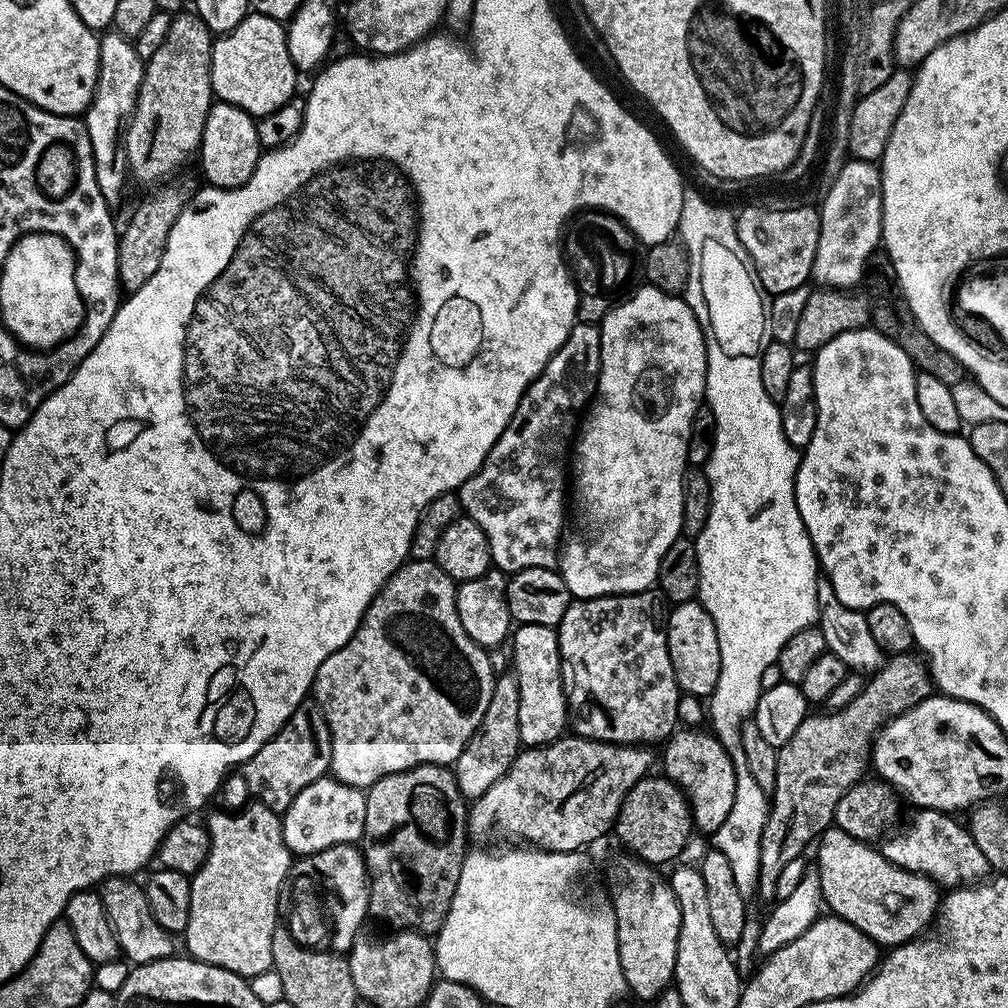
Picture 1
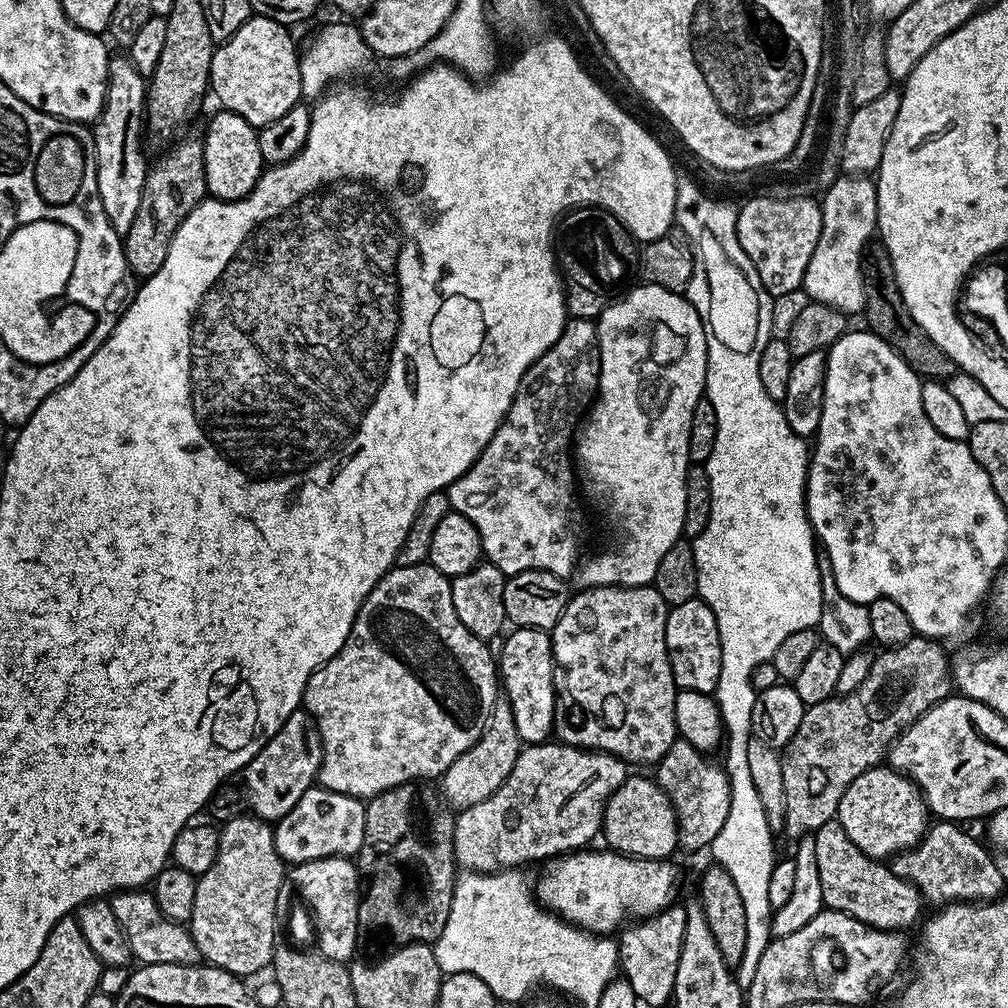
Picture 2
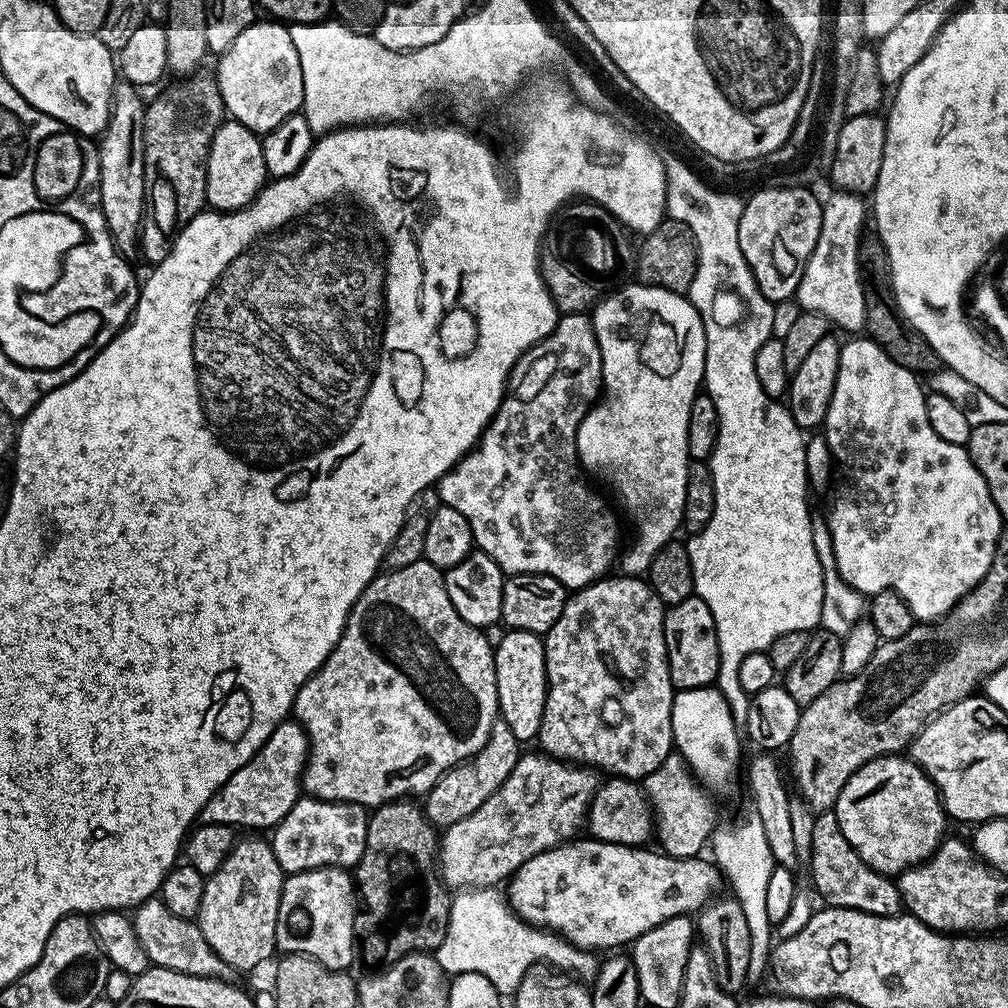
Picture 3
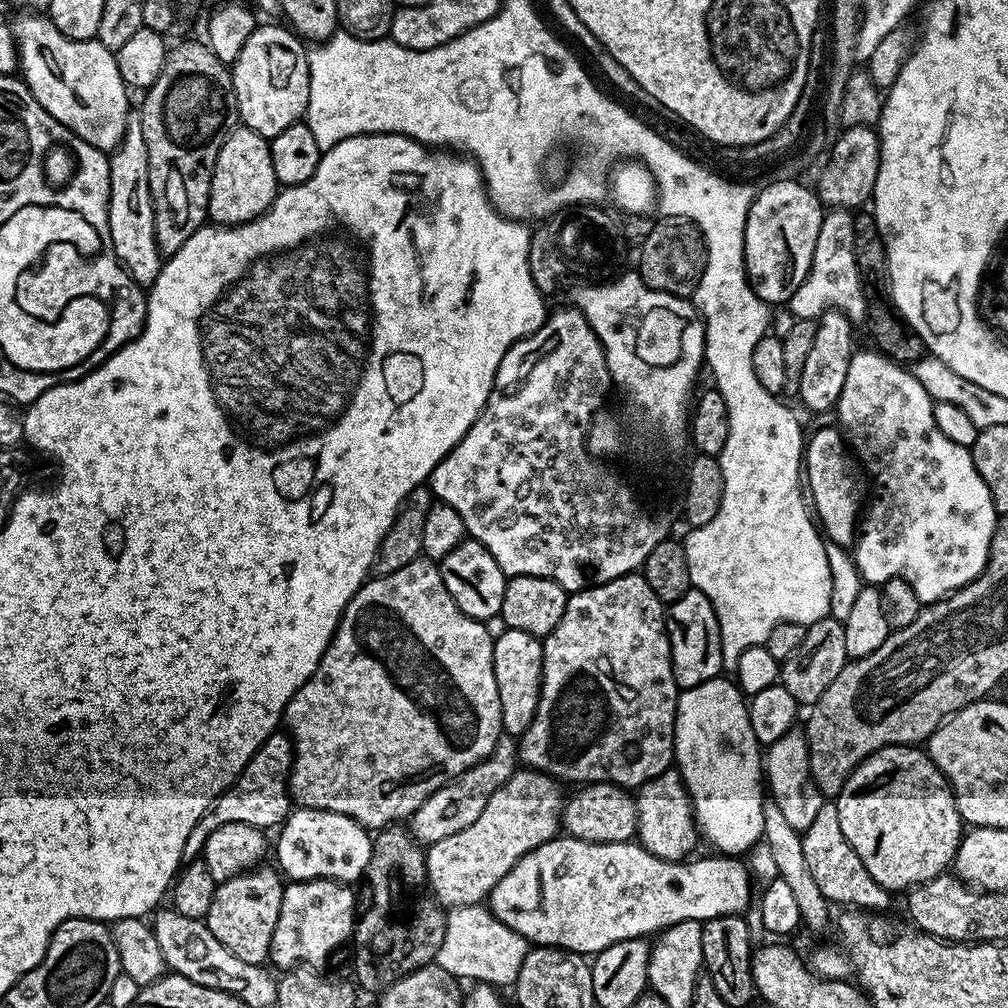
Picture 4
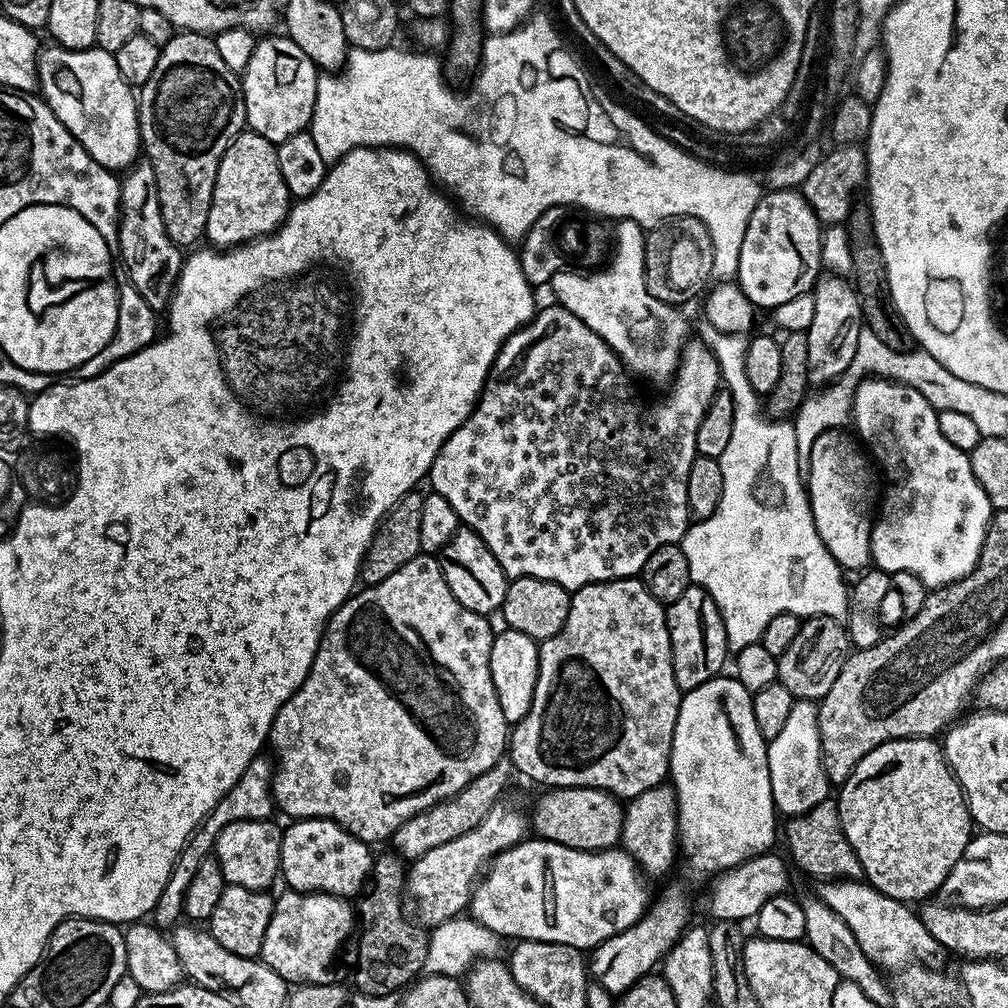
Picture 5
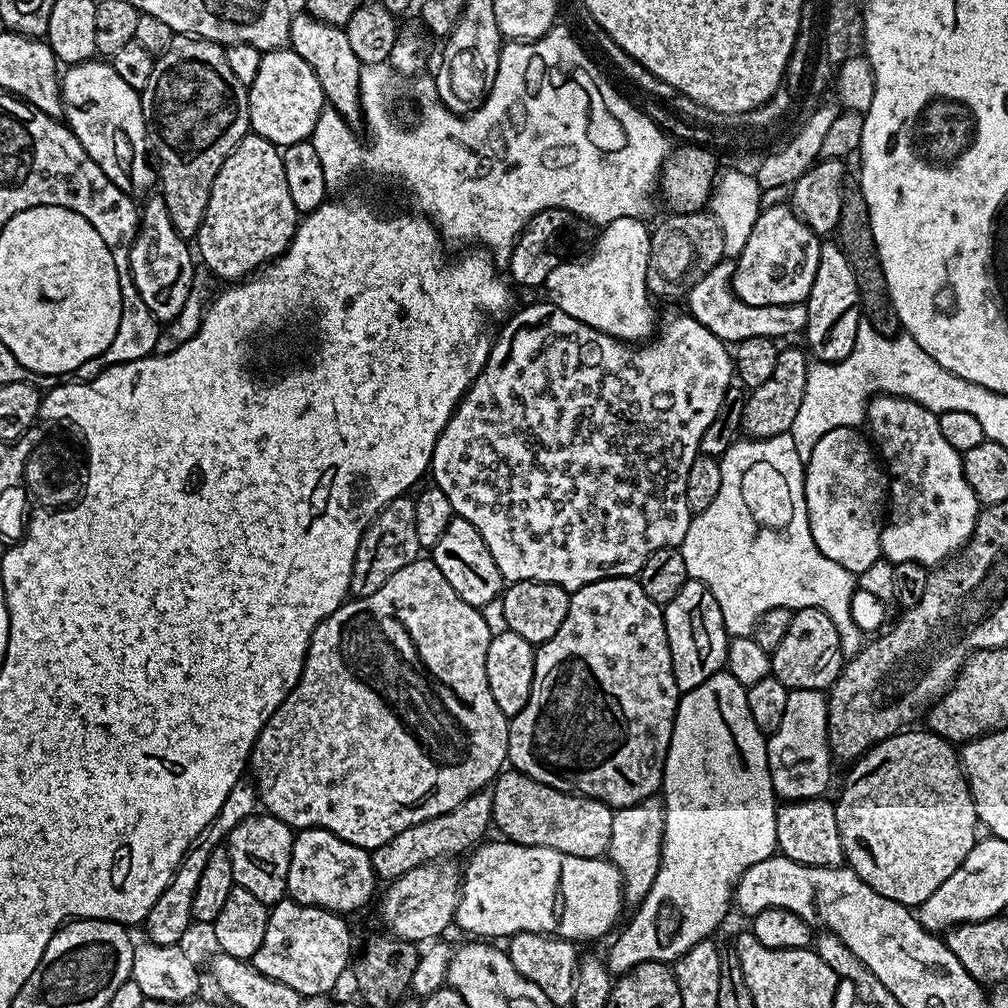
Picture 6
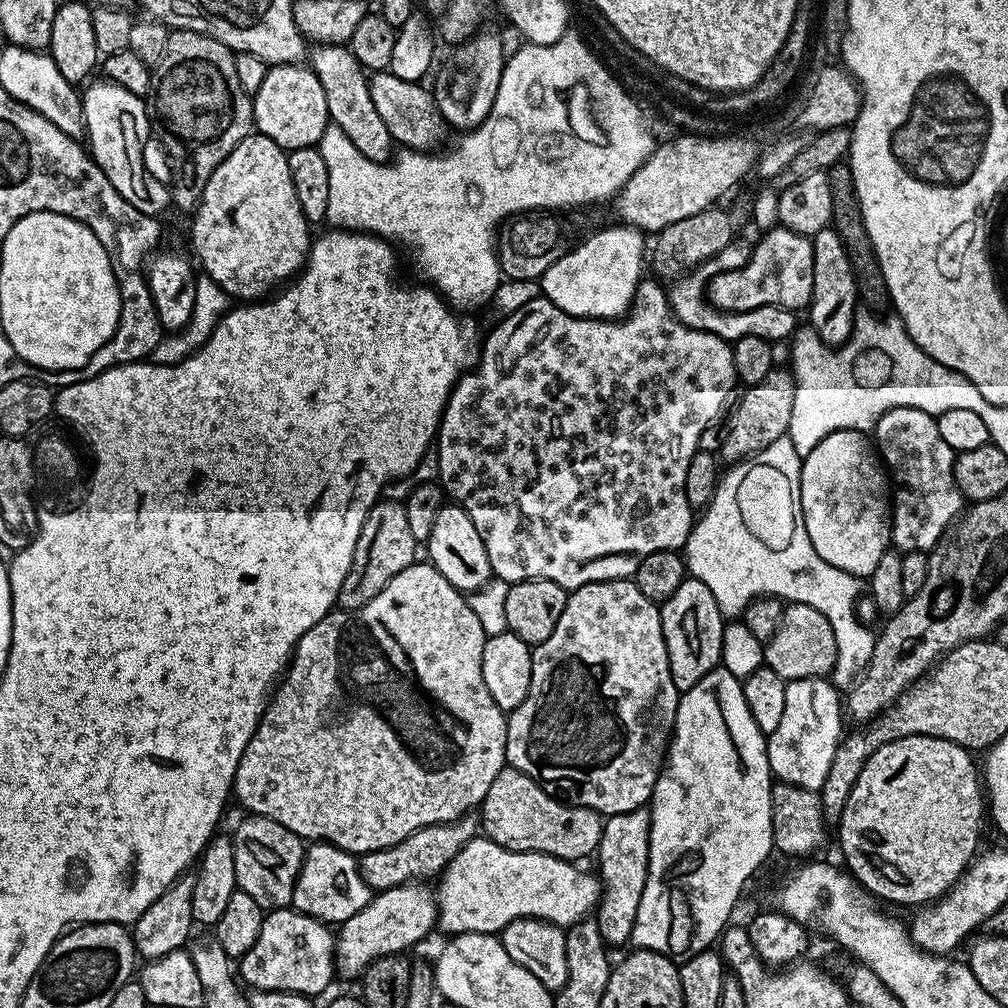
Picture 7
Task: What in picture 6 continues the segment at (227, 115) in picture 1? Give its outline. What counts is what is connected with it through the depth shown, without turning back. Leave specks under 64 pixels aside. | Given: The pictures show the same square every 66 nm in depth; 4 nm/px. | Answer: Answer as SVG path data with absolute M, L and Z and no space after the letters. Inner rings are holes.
M249 134L222 162L218 178L214 178L194 248L202 264L204 259L214 275L228 280L224 282L240 282L291 246L297 223L298 213L286 186L281 149L266 138Z

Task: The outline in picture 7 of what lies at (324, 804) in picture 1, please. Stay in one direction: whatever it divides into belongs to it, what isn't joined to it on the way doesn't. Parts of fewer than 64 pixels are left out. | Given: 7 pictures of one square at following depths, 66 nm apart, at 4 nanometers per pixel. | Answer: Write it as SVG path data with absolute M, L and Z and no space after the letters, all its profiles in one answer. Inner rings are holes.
M312 842L307 845L306 855L294 886L291 907L315 920L323 920L329 926L339 926L358 910L372 901L373 891L362 878L357 857L333 844Z

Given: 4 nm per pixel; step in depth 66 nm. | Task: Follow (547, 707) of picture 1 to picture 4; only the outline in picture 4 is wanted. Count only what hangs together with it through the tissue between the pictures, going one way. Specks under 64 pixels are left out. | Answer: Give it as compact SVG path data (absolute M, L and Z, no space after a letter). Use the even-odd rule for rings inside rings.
M506 628L501 637L493 639L494 650L494 678L498 682L498 698L502 706L502 729L513 738L523 736L524 731L530 726L530 722L536 713L538 698L540 697L540 679L544 673L544 646L539 636L526 634L526 630L514 630Z

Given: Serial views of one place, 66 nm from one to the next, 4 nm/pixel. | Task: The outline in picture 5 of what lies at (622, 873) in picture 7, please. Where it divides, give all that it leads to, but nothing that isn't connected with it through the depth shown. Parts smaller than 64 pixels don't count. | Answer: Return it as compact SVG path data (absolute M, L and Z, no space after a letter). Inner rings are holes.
M665 782L650 790L642 790L642 794L627 801L620 844L629 858L636 861L645 877L664 876L671 870L672 863L678 860L679 838L676 791L671 783Z

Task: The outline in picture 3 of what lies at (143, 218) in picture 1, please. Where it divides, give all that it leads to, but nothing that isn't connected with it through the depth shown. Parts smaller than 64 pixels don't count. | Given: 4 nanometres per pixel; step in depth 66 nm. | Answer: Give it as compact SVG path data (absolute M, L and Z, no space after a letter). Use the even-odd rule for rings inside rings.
M189 74L177 79L161 96L147 101L144 110L144 223L139 247L149 265L161 264L170 254L177 232L190 223L206 204L206 170L212 139L226 119L224 102L215 75Z

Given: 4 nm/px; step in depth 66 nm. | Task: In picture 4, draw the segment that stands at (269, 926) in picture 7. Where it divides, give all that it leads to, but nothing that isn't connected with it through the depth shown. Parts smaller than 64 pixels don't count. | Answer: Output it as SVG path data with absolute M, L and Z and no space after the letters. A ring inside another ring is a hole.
M298 880L284 885L282 894L282 910L278 910L278 926L274 926L274 938L270 938L268 960L276 963L280 970L297 966L307 966L317 970L332 956L332 951L339 944L349 943L358 919L356 896L347 883L338 880Z

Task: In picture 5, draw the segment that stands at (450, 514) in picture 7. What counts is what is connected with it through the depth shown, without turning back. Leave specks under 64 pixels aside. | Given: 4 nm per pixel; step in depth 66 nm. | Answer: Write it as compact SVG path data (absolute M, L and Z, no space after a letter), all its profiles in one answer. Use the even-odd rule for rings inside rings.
M462 526L446 542L443 552L438 556L442 566L442 574L446 578L446 586L450 586L450 594L466 606L466 610L474 610L480 616L488 616L496 609L503 609L506 590L510 583L509 577L504 575L502 566L498 566L498 558L490 554L486 542L478 533L467 526Z

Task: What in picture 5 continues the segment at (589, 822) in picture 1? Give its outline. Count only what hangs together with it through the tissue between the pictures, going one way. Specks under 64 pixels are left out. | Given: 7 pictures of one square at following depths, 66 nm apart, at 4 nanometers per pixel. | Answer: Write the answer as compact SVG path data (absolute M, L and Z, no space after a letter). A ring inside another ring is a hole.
M501 802L492 807L477 828L462 834L462 838L454 838L454 842L446 842L446 846L434 846L434 850L426 850L422 858L411 861L406 872L406 896L411 903L412 900L416 903L419 923L435 926L457 919L463 913L460 911L471 905L472 889L488 865L499 852L525 839L529 828L525 813L523 816L514 805Z

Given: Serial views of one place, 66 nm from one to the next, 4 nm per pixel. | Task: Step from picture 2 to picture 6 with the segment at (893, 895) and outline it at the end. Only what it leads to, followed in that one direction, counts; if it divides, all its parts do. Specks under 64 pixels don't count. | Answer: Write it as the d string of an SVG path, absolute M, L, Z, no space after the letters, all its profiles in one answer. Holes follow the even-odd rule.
M828 798L789 800L776 809L776 846L779 855L806 866L838 868L845 863L835 803Z

